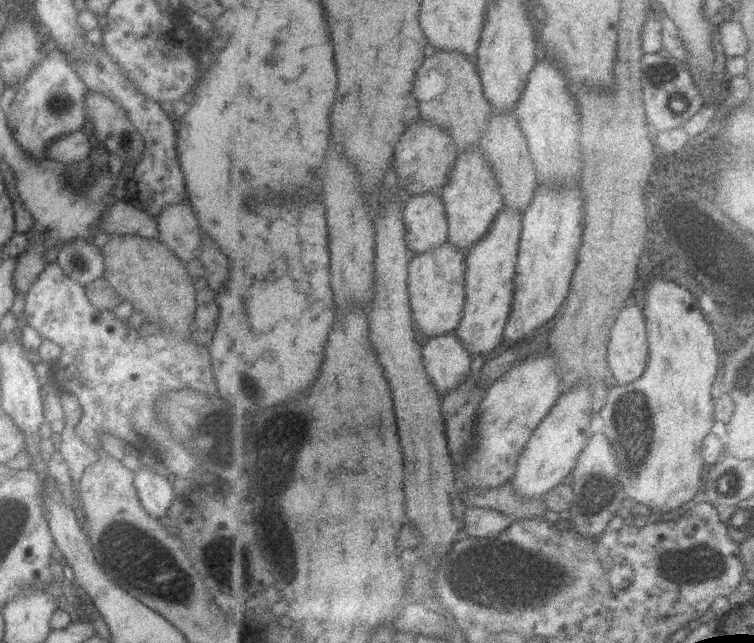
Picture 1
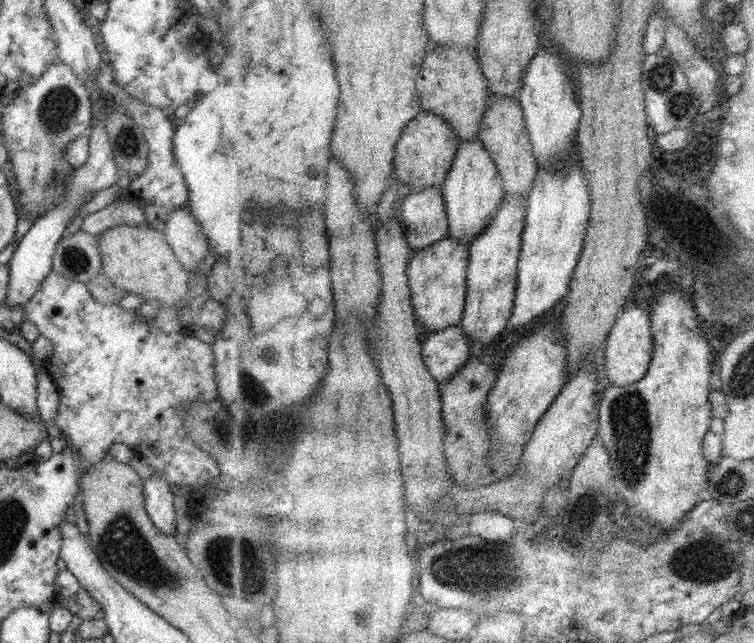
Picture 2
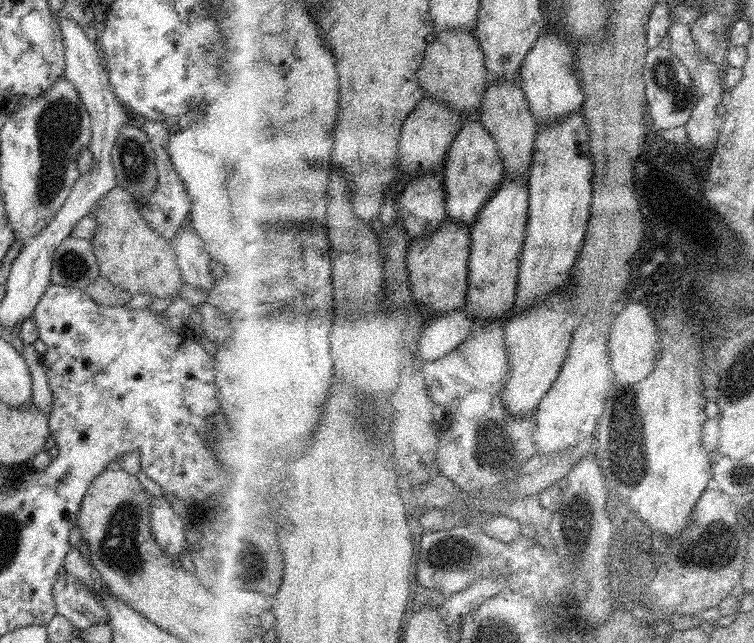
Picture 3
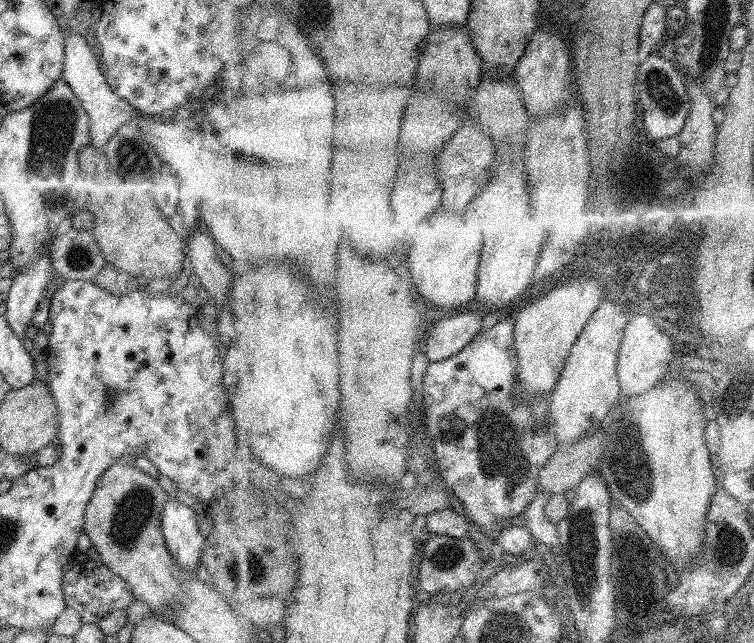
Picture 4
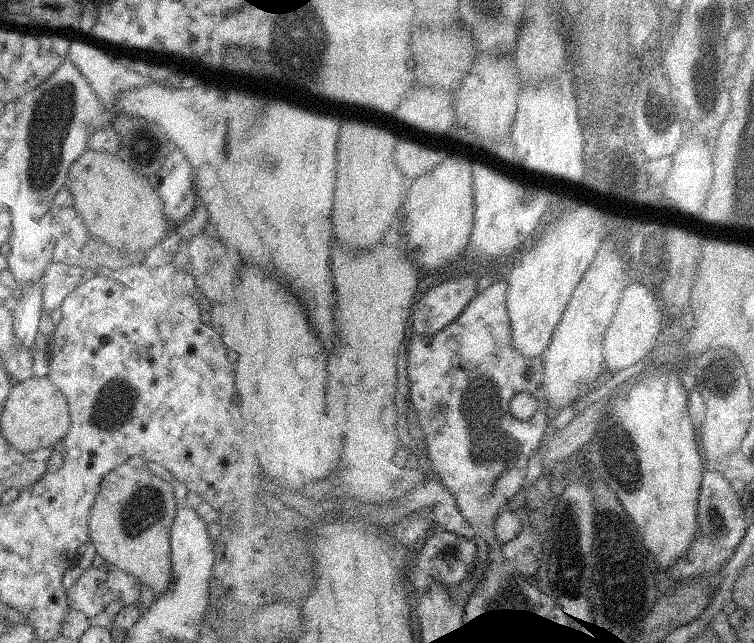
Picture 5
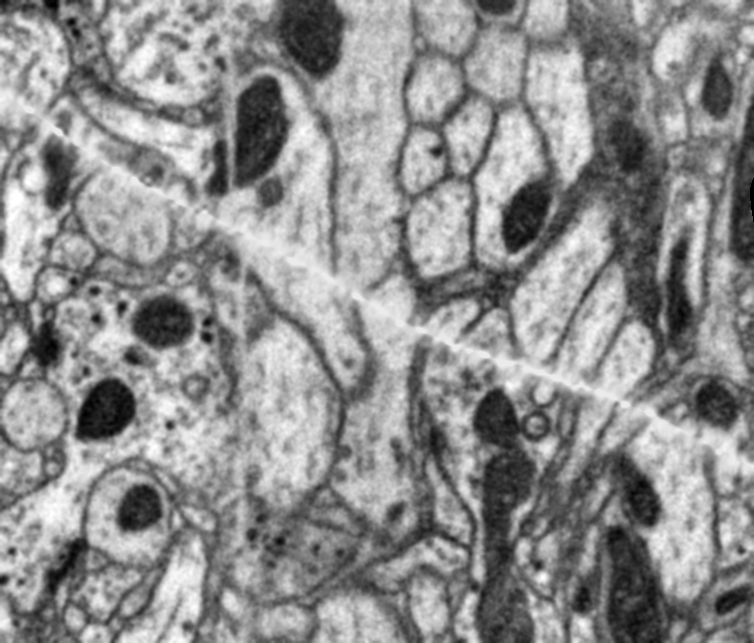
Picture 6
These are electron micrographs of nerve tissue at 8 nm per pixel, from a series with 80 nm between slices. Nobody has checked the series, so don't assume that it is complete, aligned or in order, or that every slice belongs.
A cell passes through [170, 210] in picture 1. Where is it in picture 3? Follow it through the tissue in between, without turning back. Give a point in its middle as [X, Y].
[193, 260]

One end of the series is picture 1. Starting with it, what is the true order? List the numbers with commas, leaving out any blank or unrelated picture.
1, 2, 3, 4, 5, 6

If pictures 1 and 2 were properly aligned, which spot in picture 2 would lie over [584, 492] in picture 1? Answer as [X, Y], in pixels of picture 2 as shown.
[584, 492]

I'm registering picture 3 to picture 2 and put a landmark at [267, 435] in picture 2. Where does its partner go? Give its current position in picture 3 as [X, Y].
[264, 427]

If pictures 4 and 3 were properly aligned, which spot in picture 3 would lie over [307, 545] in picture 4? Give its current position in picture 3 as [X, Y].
[300, 538]

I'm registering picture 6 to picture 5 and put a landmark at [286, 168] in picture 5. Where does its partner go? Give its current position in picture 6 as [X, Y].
[284, 196]

